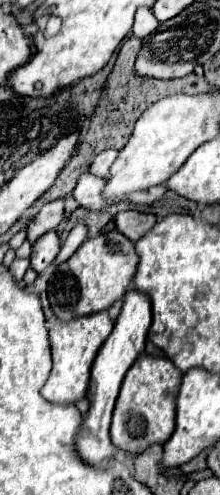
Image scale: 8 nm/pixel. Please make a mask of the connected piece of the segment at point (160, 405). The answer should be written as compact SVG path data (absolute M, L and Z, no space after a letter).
M141 355L131 369L127 371L121 391L115 403L113 421L111 421L111 441L125 453L139 455L143 449L165 443L175 431L175 413L177 413L177 393L183 373L165 357Z

